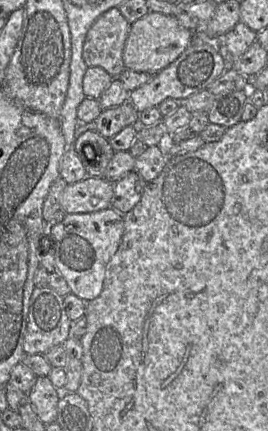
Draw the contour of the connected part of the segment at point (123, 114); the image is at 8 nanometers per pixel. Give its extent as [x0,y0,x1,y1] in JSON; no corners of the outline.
[94,99,139,139]

